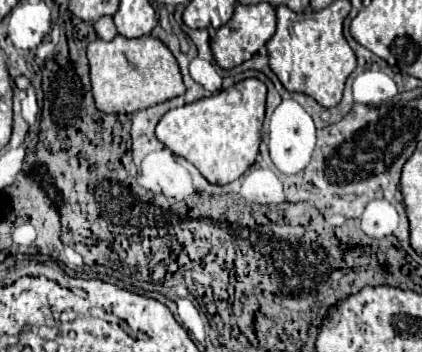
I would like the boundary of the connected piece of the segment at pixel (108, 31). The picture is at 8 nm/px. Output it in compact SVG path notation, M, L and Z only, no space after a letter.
M104 16L104 18L100 18L100 20L94 24L94 28L96 28L96 34L98 34L102 40L112 40L112 38L118 34L112 16Z

